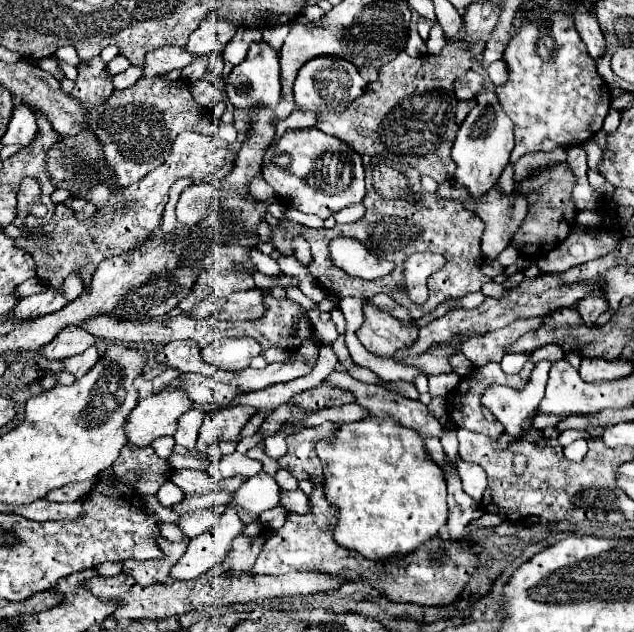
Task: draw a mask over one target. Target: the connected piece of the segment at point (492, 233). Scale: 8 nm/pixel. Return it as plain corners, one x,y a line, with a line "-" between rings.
493,187
483,199
475,203
477,215
485,223
481,251
485,257
495,259
507,245
511,245
513,235
527,215
529,201
523,193
507,197
507,193
501,193
499,187

